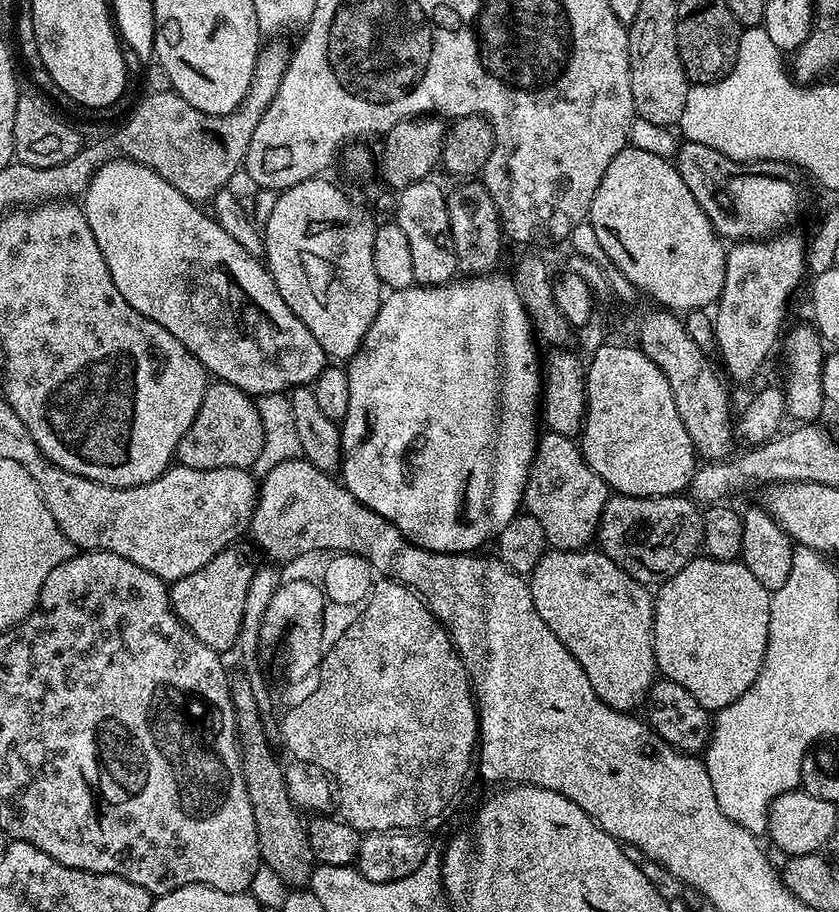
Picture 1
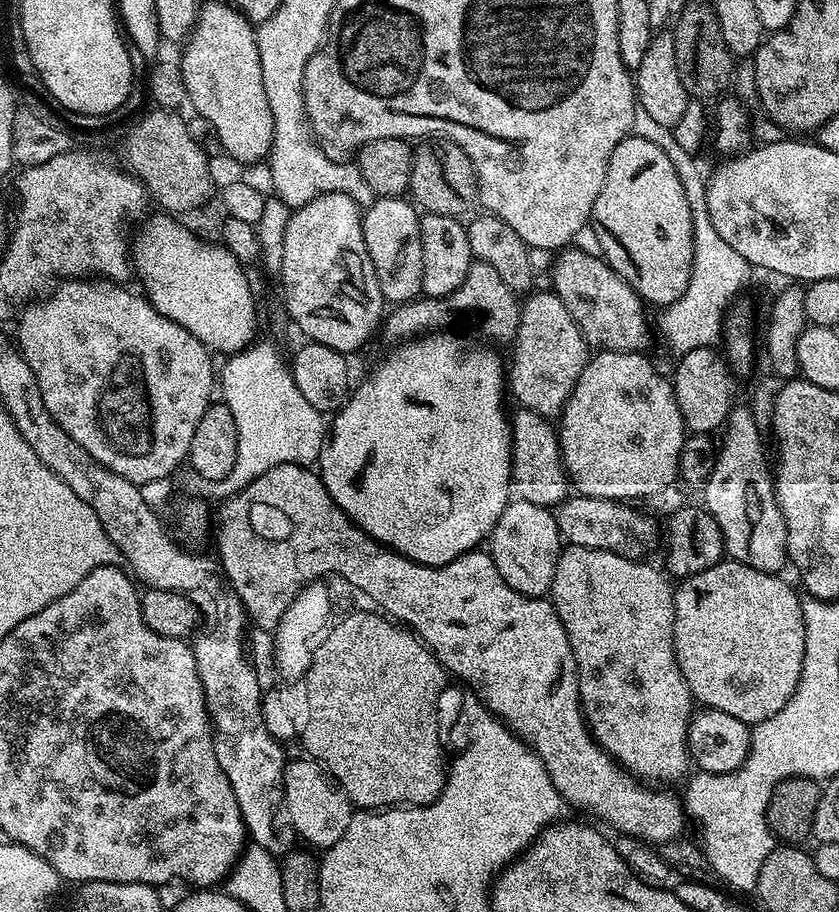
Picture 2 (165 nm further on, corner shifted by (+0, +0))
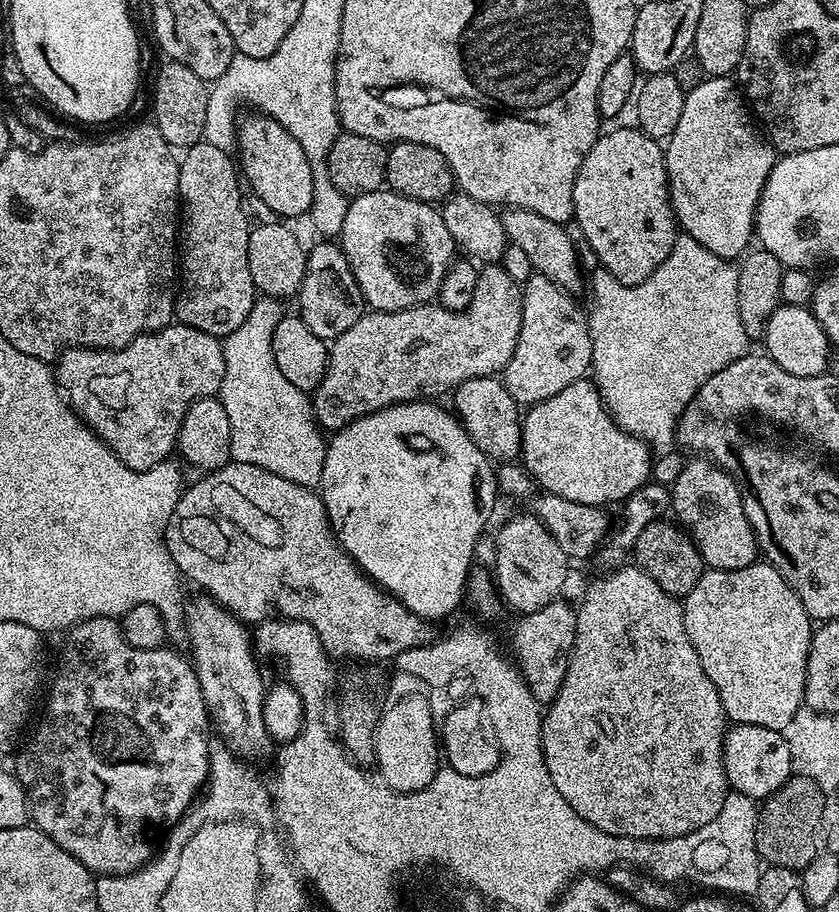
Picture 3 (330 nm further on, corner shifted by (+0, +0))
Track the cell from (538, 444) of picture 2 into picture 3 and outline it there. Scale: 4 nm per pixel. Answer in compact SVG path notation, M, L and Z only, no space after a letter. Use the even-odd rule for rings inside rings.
M495 376L470 378L457 386L453 396L456 396L452 400L453 405L451 404L454 415L474 442L474 446L478 446L478 450L485 452L493 462L512 462L519 457L522 408L512 397L510 390L506 390L503 379Z

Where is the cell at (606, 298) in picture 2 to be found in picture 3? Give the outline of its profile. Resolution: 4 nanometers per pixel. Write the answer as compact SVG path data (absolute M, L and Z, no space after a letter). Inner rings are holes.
M505 207L500 212L500 221L506 230L511 247L517 248L526 259L532 263L531 271L533 273L550 278L550 282L558 285L563 292L579 293L580 287L585 287L586 280L580 277L580 260L576 257L577 241L572 240L566 231L565 225L558 222L550 222L550 218L542 218L542 214L534 214L534 210L522 210L521 208Z

